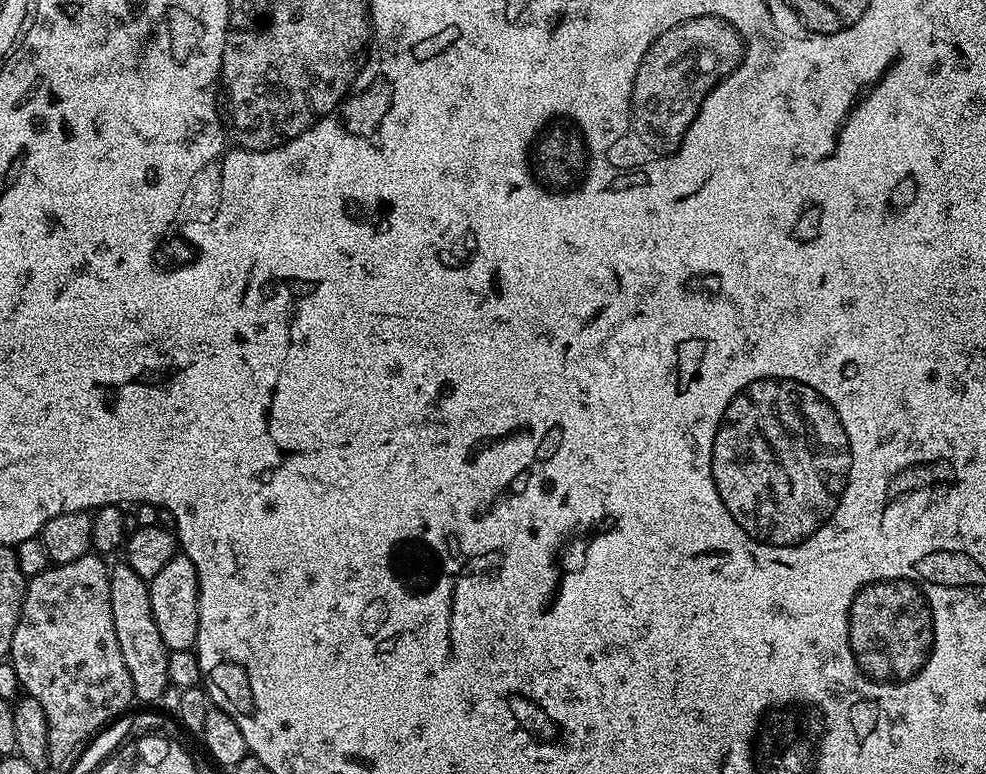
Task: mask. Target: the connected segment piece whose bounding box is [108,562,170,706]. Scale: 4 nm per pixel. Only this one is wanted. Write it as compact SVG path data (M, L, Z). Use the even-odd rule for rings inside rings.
M117 562L111 565L108 577L110 578L110 610L114 610L114 634L118 634L118 646L122 650L122 662L126 662L126 670L130 670L130 682L132 683L132 695L137 701L140 700L141 705L152 706L155 700L160 700L164 696L164 691L169 691L168 682L168 647L162 642L162 634L158 634L158 625L154 622L154 610L150 610L150 590L148 589L148 581L141 578L138 574L134 574L134 570L130 570L130 566L123 562Z

